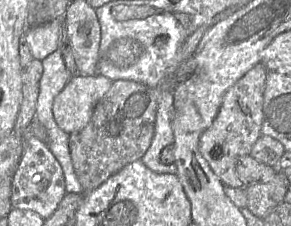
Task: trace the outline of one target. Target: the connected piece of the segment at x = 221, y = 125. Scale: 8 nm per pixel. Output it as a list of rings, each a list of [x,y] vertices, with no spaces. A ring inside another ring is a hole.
[[[258,63],[250,69],[227,90],[212,125],[200,136],[199,151],[225,186],[232,188],[244,188],[246,186],[237,175],[236,163],[240,157],[250,154],[255,142],[262,135],[266,77],[266,68],[262,63]]]

